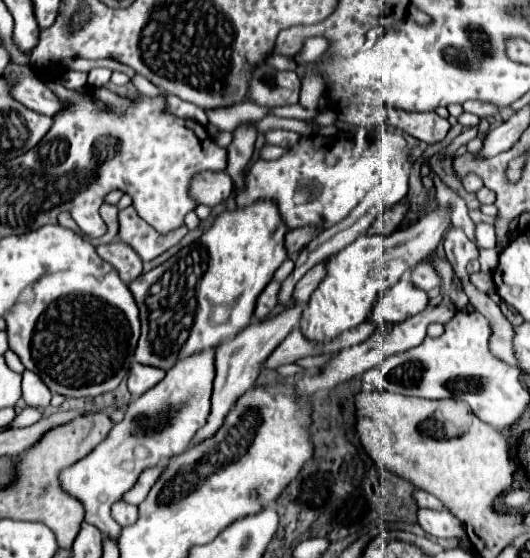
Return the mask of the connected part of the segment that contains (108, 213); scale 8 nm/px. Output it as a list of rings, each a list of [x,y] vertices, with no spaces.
[[[102,203],[100,215],[102,215],[102,219],[106,221],[106,225],[108,225],[108,231],[106,231],[106,235],[104,235],[104,237],[100,237],[100,239],[92,239],[92,241],[94,241],[94,245],[100,245],[100,243],[110,243],[110,241],[114,241],[114,239],[116,239],[116,235],[118,235],[118,229],[120,229],[120,225],[118,225],[118,207],[116,207],[116,205]]]

